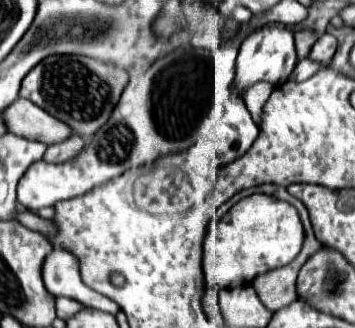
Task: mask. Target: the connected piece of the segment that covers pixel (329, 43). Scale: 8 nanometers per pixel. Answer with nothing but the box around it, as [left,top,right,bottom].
[309,32,337,64]

